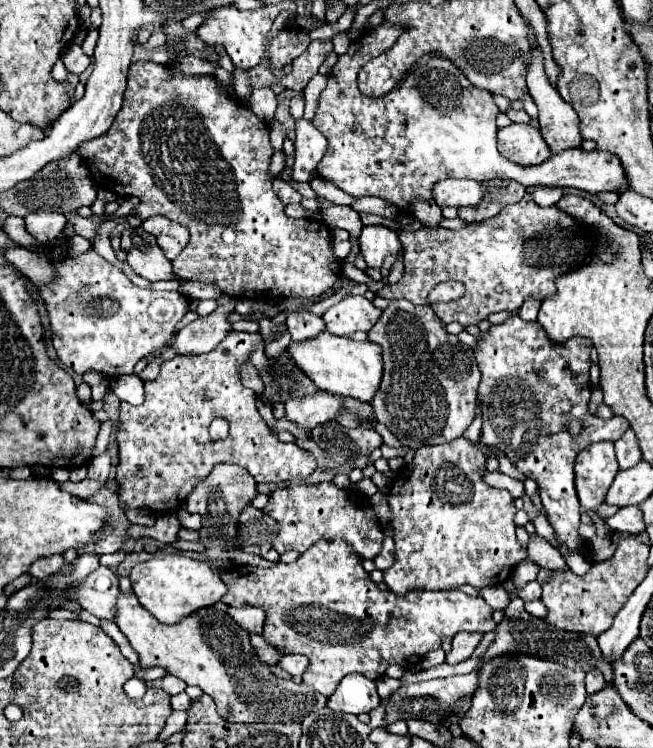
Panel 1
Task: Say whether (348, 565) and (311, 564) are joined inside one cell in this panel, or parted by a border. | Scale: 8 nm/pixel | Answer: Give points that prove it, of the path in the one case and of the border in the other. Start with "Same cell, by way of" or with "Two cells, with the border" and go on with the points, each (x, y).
Same cell, by way of (329, 574)

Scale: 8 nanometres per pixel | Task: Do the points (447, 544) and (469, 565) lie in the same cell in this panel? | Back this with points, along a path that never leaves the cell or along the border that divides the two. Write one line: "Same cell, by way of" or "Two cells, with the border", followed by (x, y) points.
Same cell, by way of (457, 556), (465, 560)

